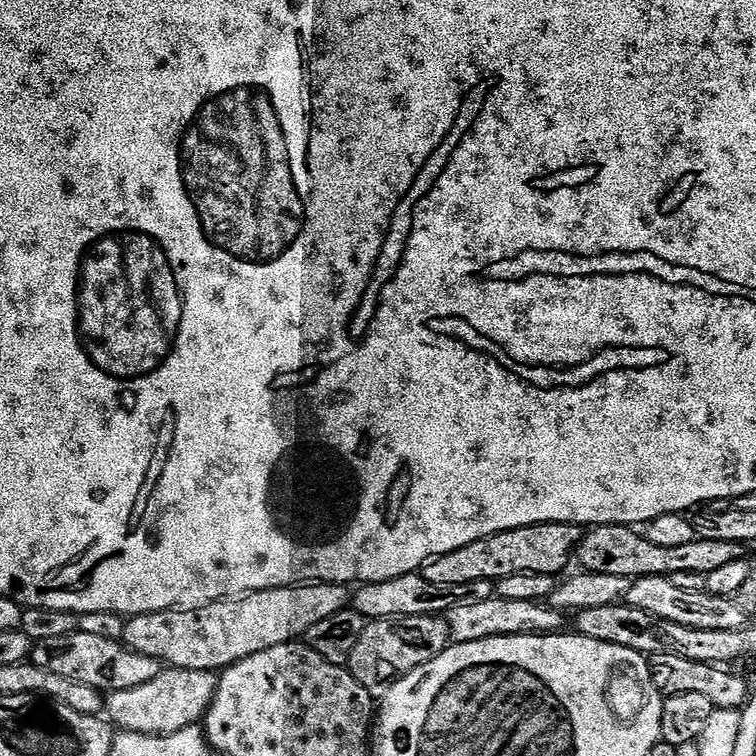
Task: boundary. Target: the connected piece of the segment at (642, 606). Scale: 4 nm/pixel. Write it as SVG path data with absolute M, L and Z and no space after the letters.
M637 576L628 585L626 603L638 606L640 610L647 610L663 620L678 622L682 626L690 626L702 630L732 630L743 628L746 624L744 611L738 607L731 596L716 596L707 590L682 590L682 586L674 586L671 576Z

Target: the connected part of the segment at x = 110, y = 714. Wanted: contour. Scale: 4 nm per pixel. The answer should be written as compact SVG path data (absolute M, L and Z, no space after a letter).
M165 667L148 682L142 682L140 686L122 688L117 692L108 692L106 696L106 716L117 729L126 732L138 732L151 736L165 736L171 732L177 732L183 728L191 728L199 725L208 713L208 707L216 693L216 672L207 672L205 668L173 668Z

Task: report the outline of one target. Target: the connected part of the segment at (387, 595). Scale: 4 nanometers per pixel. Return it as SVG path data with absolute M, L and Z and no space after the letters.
M414 571L395 576L389 580L373 580L361 583L355 591L350 596L351 607L359 610L368 620L377 620L387 616L444 614L447 613L450 606L454 606L454 602L462 602L462 598L490 598L494 594L494 584L490 580L430 582L426 577L420 575L419 571Z

